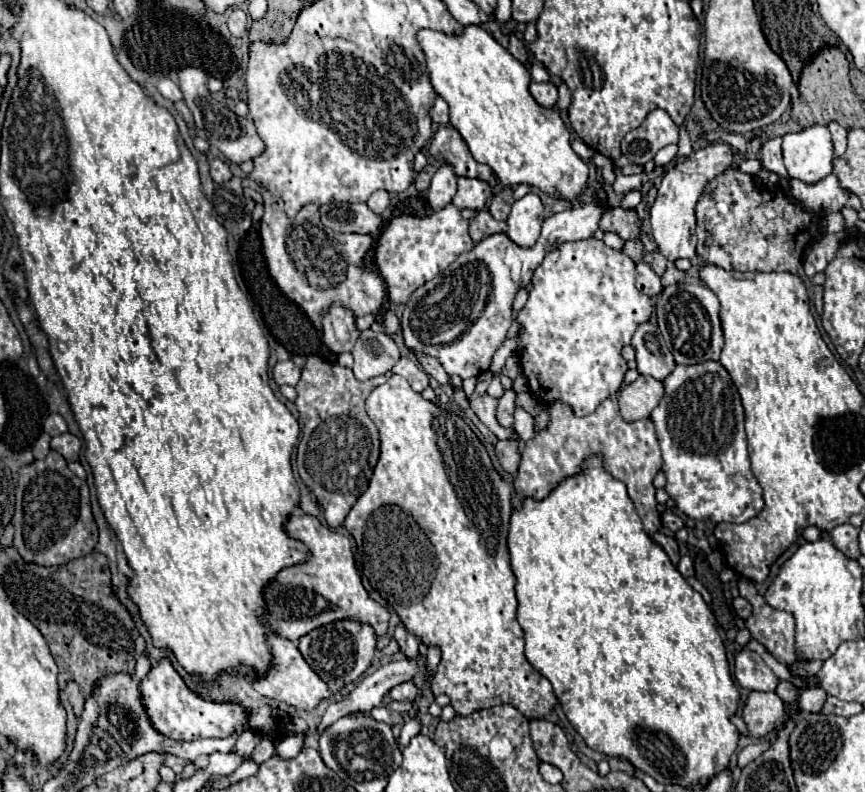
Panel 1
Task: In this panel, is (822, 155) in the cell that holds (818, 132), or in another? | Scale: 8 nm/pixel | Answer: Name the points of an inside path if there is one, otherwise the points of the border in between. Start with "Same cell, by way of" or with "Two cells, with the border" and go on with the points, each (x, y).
Same cell, by way of (822, 144)

